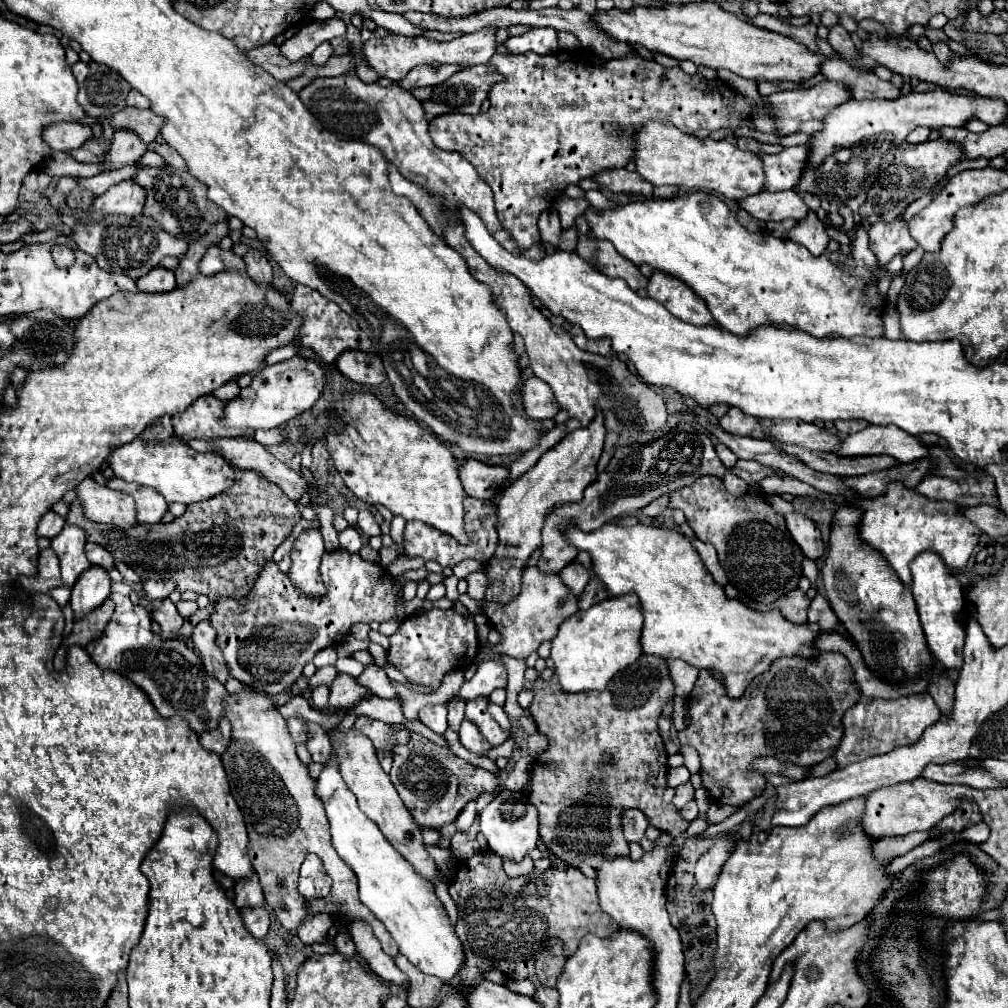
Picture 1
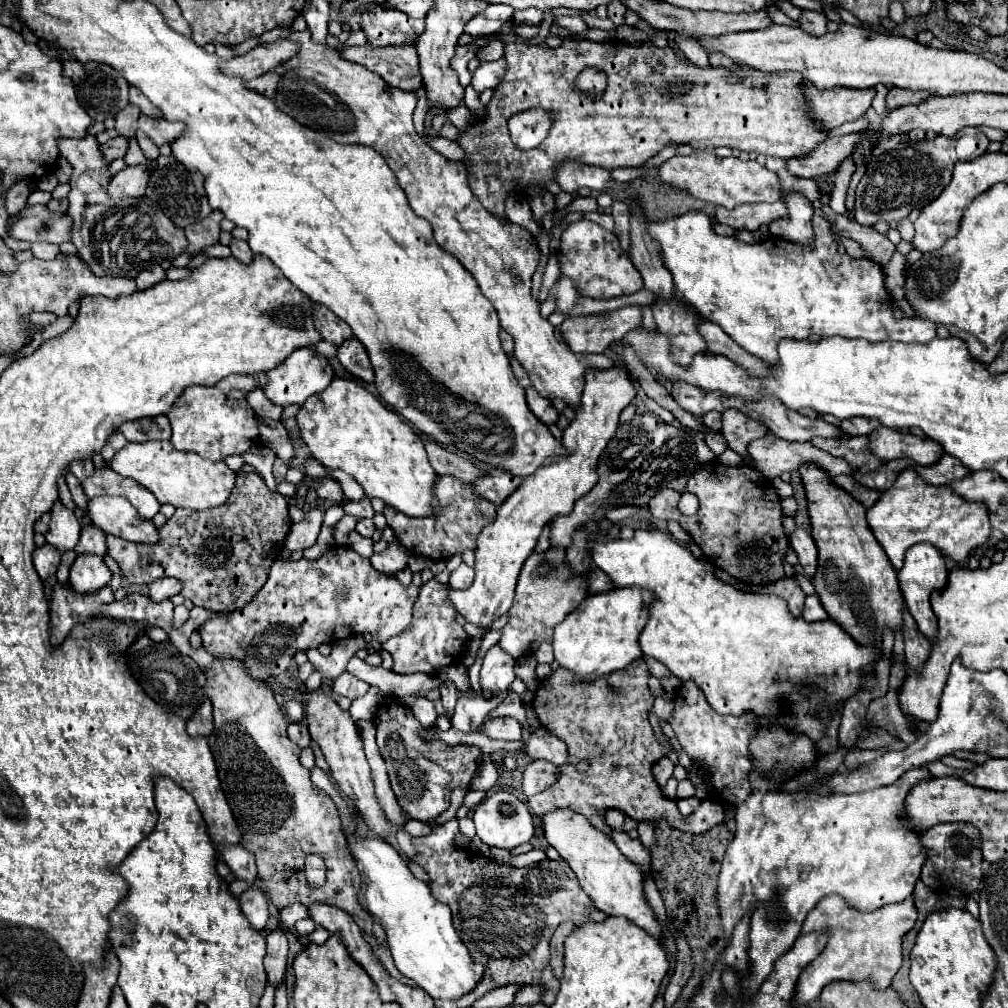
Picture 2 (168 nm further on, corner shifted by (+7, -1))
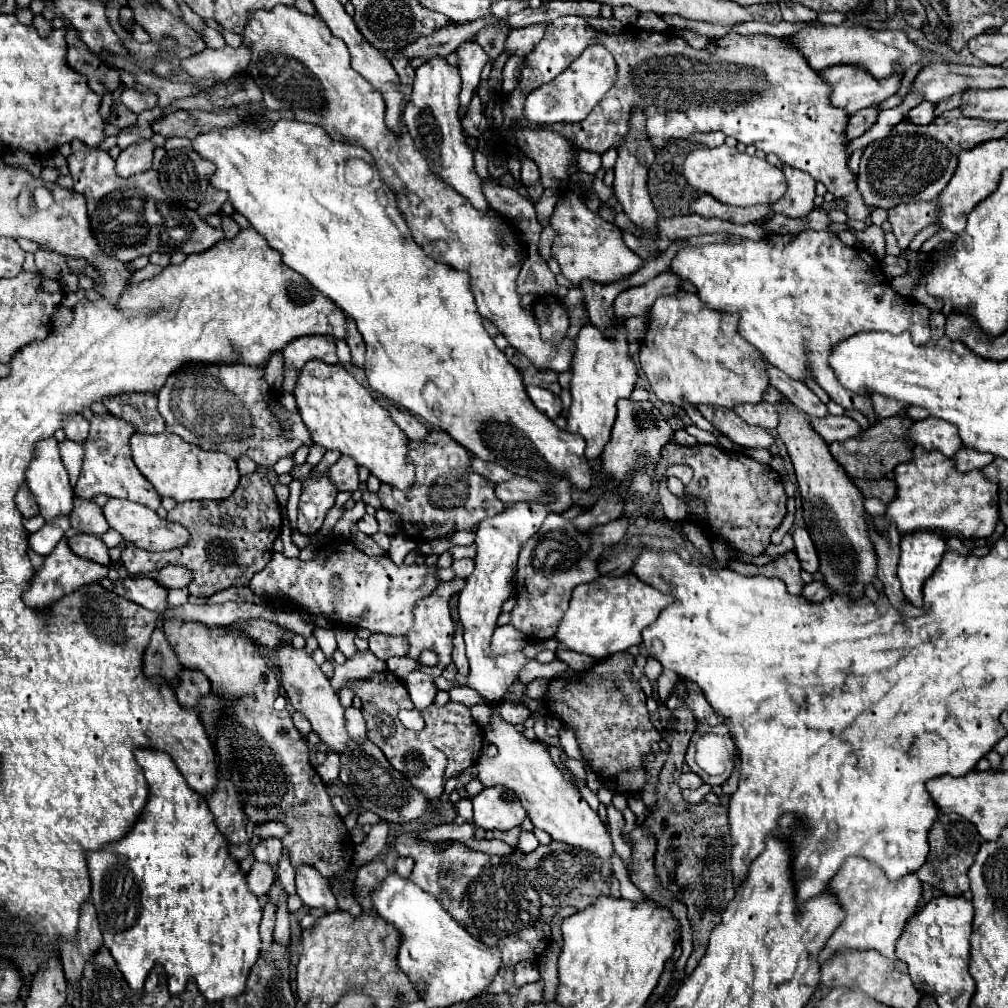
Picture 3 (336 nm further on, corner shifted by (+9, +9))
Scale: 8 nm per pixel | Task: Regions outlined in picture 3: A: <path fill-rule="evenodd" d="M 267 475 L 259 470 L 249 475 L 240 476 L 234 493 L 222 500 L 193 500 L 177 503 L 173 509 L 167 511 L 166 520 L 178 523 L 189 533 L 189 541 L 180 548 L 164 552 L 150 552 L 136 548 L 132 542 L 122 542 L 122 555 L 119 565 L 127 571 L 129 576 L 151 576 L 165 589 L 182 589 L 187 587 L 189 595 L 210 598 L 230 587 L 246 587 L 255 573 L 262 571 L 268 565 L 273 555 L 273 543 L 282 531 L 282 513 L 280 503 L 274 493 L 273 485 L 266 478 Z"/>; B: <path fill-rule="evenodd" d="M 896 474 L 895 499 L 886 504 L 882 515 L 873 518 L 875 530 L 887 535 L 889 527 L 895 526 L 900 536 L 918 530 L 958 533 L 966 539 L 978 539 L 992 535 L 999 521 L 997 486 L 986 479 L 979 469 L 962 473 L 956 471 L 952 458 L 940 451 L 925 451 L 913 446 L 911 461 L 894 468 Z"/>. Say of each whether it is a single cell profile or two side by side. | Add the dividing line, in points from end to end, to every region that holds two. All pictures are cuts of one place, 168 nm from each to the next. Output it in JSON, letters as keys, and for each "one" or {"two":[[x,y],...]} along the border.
{"A":{"two":[[154,576],[167,564],[182,565],[190,572],[190,580],[187,586]]},"B":"one"}

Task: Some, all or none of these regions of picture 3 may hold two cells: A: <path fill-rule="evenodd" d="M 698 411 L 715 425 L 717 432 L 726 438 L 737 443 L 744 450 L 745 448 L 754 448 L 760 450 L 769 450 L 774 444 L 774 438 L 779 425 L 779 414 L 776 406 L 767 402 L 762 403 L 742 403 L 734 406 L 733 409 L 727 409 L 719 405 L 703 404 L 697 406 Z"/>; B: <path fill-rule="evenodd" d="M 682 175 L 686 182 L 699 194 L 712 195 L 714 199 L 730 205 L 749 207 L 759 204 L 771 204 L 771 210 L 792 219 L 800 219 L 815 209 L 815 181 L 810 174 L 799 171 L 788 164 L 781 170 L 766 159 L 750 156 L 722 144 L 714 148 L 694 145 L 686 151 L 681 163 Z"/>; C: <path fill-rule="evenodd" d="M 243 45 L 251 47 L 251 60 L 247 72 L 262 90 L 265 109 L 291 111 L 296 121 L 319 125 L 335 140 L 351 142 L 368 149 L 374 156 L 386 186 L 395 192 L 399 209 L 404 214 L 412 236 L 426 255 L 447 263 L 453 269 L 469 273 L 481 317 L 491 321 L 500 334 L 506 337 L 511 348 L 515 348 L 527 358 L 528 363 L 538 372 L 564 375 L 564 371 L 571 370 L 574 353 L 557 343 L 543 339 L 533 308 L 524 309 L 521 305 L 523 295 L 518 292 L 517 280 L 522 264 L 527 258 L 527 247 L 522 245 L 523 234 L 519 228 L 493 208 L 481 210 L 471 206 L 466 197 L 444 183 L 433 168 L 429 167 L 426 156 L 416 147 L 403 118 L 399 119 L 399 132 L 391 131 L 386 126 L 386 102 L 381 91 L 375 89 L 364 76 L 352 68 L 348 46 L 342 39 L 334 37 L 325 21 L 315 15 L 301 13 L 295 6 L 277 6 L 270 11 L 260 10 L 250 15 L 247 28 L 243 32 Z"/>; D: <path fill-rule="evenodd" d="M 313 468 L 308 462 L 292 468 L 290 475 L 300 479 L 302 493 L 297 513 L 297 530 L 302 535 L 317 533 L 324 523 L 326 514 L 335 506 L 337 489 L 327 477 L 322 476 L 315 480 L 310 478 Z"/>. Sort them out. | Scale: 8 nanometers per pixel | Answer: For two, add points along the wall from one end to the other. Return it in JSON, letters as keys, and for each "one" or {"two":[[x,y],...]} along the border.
{"A":{"two":[[733,409],[748,424],[763,426],[774,431]]},"B":{"two":[[781,170],[786,181],[786,190],[771,204]]},"C":"one","D":"one"}

